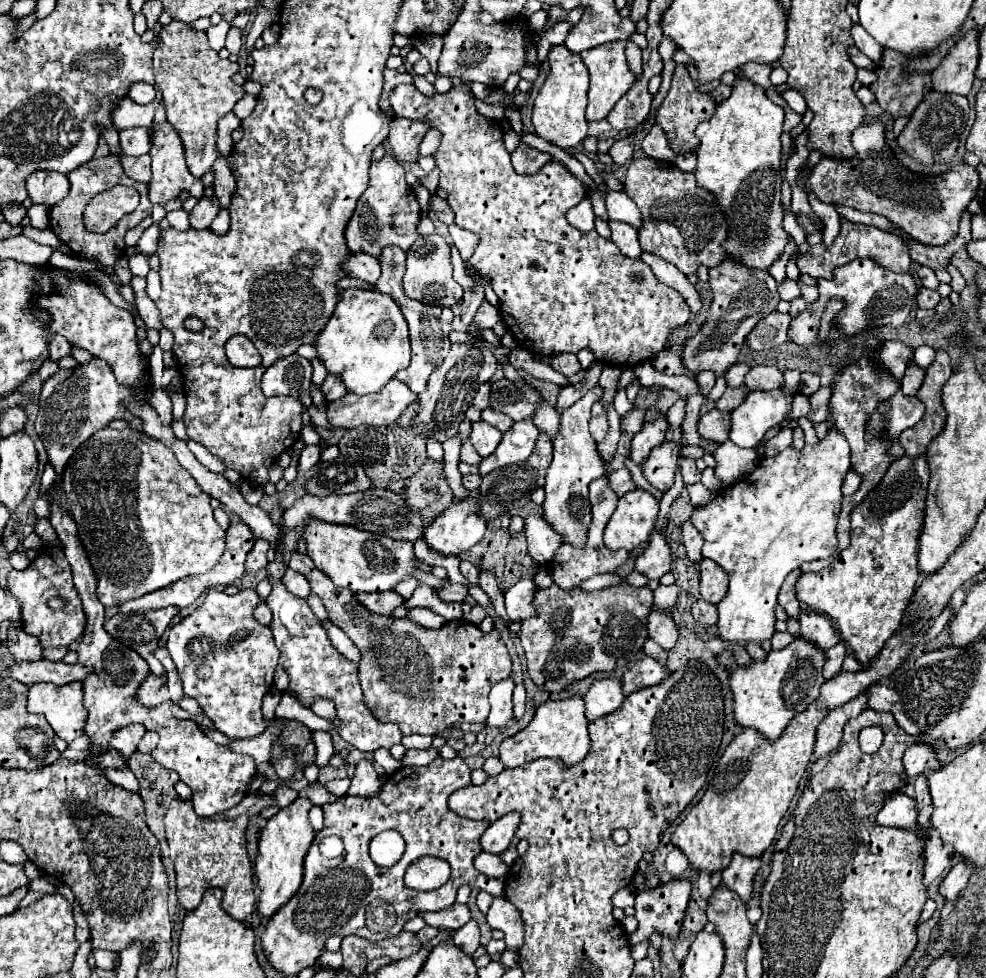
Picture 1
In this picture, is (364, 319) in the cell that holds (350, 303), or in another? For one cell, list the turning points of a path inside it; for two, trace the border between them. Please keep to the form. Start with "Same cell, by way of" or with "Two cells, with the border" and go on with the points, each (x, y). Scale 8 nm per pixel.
Same cell, by way of (350, 314)

